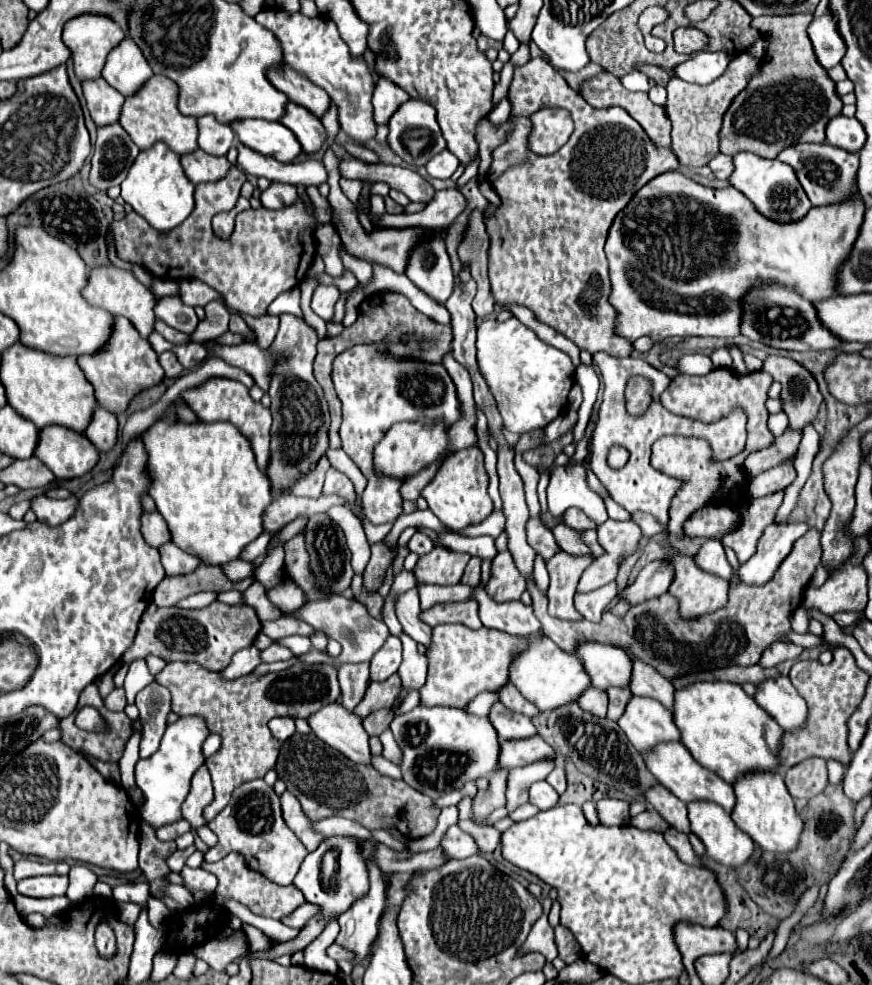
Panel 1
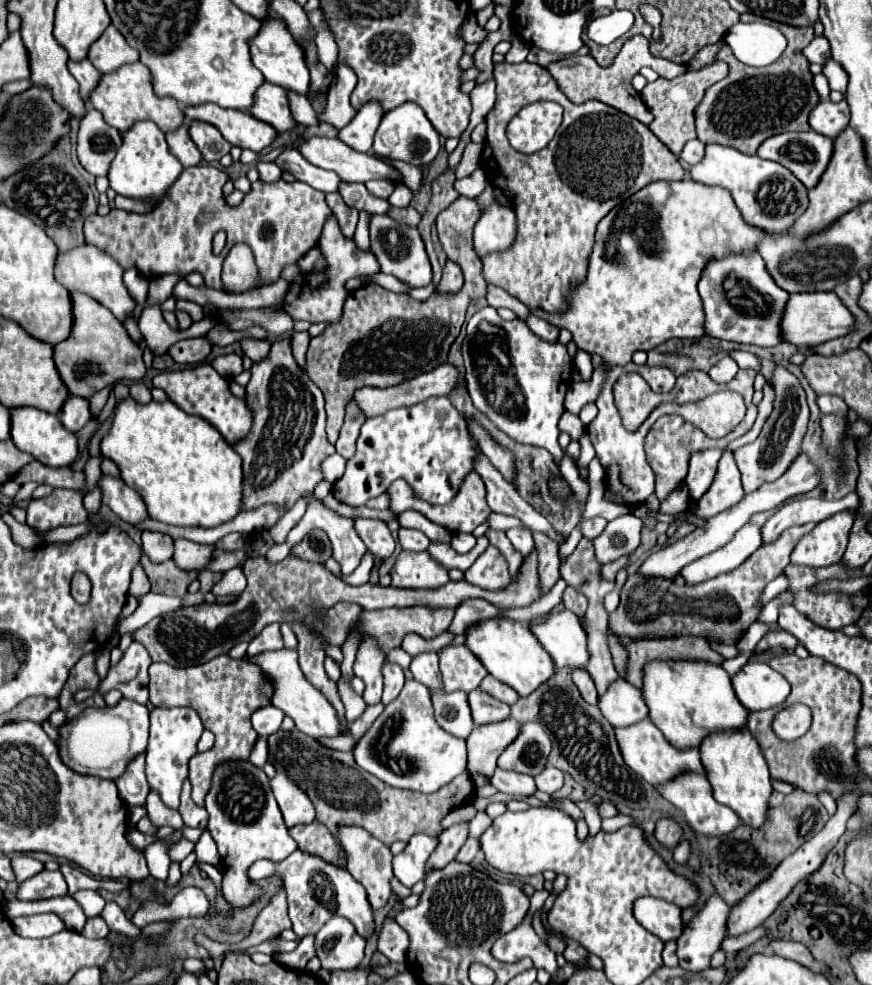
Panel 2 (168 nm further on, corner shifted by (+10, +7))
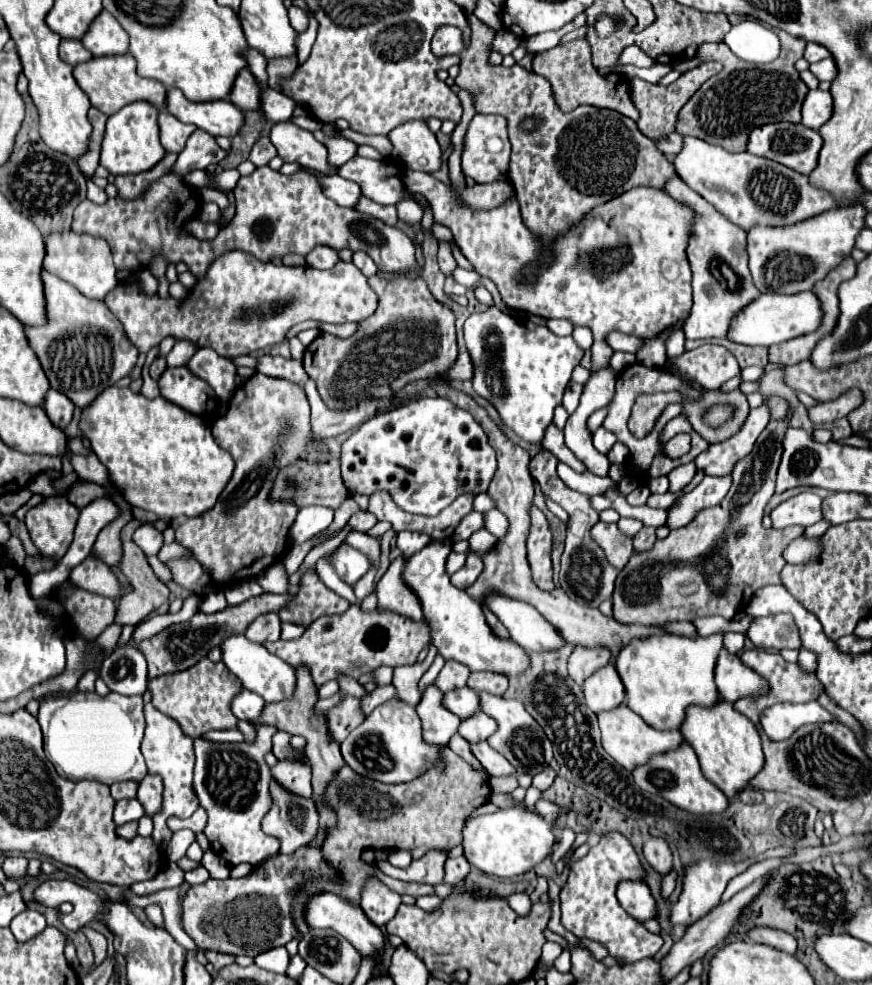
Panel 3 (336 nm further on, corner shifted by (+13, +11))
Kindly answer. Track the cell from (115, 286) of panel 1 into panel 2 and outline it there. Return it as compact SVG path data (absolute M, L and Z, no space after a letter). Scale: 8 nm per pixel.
M84 244L76 250L60 252L56 256L56 266L54 266L54 276L66 290L78 290L78 292L92 296L96 302L106 306L118 320L124 320L136 308L132 296L128 294L122 282L122 274L124 270L118 266L116 260L112 260L110 254L104 254L104 250L90 246L90 244Z

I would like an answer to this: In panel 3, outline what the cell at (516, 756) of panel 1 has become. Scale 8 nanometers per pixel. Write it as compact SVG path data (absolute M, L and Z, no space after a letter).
M477 712L473 718L467 718L461 722L459 726L459 734L469 742L469 744L477 744L477 742L485 742L489 736L493 736L497 732L497 722L487 716L485 712Z

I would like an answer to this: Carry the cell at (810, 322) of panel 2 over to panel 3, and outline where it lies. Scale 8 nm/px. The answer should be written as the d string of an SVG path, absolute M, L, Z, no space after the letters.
M799 292L799 294L761 294L757 302L745 306L743 314L735 320L735 326L729 330L729 340L747 344L747 346L773 346L787 342L797 336L805 336L815 332L823 322L823 308L815 292Z

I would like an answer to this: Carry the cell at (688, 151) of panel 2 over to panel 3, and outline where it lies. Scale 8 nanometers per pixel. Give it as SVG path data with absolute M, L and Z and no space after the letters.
M673 132L673 134L665 136L665 138L661 138L661 142L657 142L657 146L659 146L659 150L661 150L665 156L673 158L673 156L677 156L677 154L681 152L683 136L677 134L677 132Z

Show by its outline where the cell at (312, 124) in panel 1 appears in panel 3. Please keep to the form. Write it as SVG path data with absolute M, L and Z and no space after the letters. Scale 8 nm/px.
M245 68L239 72L239 76L235 80L233 94L229 100L241 110L261 110L263 108L263 86Z

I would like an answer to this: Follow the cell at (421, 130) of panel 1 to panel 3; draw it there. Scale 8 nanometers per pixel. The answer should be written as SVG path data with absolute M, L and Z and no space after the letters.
M409 120L393 128L387 138L393 144L391 158L403 168L435 172L441 166L441 148L425 120Z

